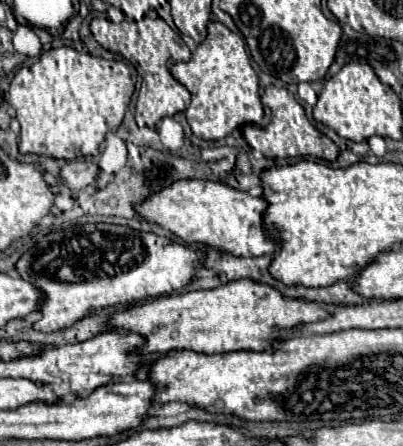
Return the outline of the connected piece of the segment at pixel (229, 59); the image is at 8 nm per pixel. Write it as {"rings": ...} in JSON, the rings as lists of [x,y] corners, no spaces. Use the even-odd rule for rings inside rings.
{"rings":[[[210,21],[208,35],[192,53],[192,59],[186,63],[174,63],[170,73],[192,95],[192,103],[186,109],[186,119],[194,135],[202,139],[220,139],[236,127],[250,123],[262,125],[264,107],[260,103],[258,75],[250,65],[246,41],[244,37],[232,33],[224,23]]]}

